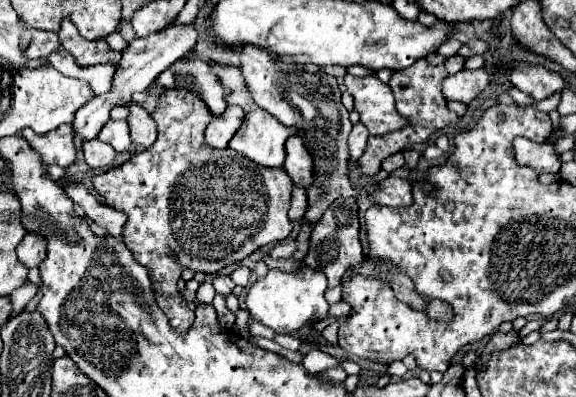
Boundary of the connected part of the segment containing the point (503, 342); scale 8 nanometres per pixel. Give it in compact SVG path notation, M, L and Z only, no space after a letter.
M495 331L495 335L490 337L489 341L487 341L487 344L485 345L485 351L487 351L487 353L503 351L503 349L511 347L511 345L513 345L513 341L515 341L515 343L519 343L521 339L519 339L519 337L515 337L515 339L513 339L513 335L517 335L517 333L515 333L515 331L511 331L511 333L507 333L507 335L505 335L505 333Z

